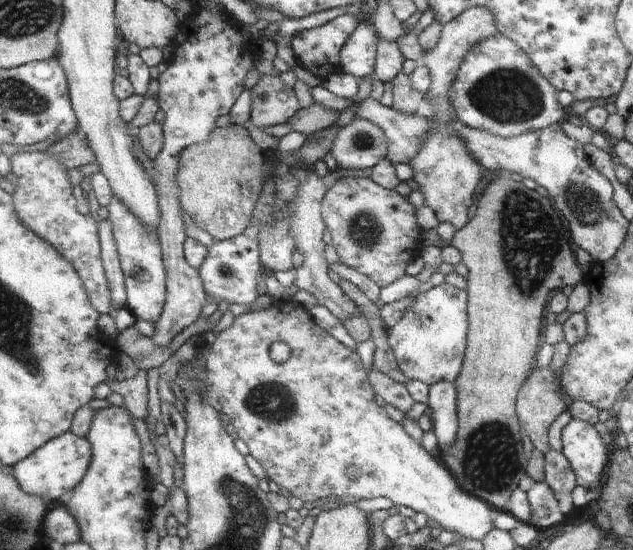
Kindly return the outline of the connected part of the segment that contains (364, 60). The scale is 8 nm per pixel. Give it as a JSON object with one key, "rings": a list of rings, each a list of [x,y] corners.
{"rings":[[[360,22],[355,34],[340,51],[341,71],[357,81],[375,75],[378,56],[378,37],[373,25]]]}

